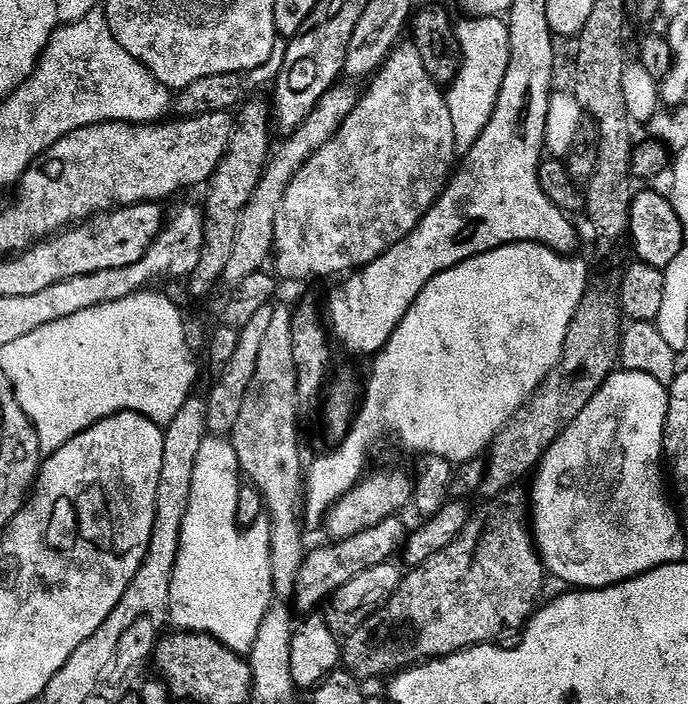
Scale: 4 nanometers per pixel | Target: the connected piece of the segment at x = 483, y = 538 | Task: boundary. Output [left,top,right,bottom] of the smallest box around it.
[342,486,546,682]

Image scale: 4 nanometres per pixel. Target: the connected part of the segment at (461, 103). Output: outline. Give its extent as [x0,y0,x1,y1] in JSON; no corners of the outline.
[447,16,510,153]

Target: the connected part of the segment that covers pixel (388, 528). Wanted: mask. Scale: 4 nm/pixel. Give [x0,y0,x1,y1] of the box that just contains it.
[294,515,410,614]

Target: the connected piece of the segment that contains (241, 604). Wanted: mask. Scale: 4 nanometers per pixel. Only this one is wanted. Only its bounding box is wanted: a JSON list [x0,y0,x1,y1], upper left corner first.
[168,438,274,657]

